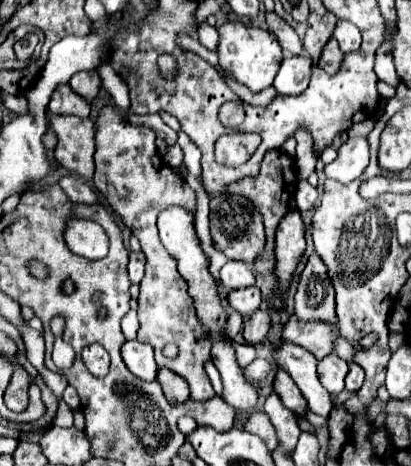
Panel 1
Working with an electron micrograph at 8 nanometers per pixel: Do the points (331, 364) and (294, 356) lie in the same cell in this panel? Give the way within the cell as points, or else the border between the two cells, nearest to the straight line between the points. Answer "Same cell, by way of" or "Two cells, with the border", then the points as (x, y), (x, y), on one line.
Two cells, with the border (318, 361), (317, 374), (320, 378), (320, 383), (322, 383), (322, 385), (325, 387), (325, 390), (328, 390), (328, 393), (331, 393), (331, 395)

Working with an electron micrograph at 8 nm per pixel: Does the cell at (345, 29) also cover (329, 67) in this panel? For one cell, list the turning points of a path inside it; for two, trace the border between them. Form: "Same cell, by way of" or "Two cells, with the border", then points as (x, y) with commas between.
Two cells, with the border (333, 38), (336, 39), (338, 45), (340, 46), (340, 49), (343, 51), (343, 54), (345, 54)

